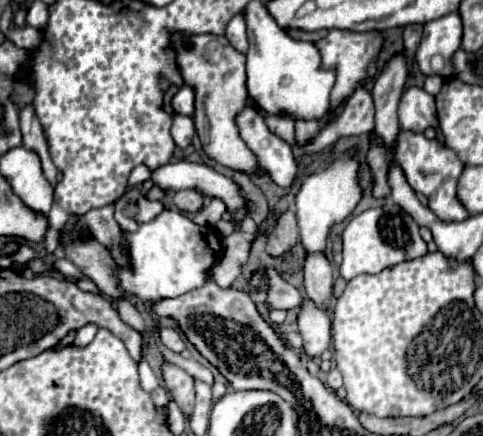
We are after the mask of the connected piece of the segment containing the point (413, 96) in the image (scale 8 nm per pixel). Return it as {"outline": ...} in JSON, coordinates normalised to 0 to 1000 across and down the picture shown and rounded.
{"outline":[[[845,200],[824,241],[828,291],[874,305],[882,291],[907,287],[899,222],[870,200]]]}

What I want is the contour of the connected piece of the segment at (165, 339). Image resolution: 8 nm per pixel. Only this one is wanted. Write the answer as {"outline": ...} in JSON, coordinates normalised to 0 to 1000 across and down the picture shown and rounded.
{"outline":[[[335,755],[335,759],[331,759],[331,778],[335,778],[335,787],[340,787],[352,805],[360,805],[360,810],[381,805],[377,768],[373,768],[364,755]]]}

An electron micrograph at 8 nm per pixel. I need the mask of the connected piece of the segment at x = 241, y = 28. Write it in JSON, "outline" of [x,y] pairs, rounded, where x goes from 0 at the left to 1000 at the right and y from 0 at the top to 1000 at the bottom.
{"outline":[[[493,30],[476,44],[472,53],[472,67],[468,67],[468,89],[476,94],[476,103],[497,117],[497,122],[509,122],[513,117],[513,80],[509,80],[509,48],[505,48],[505,34]]]}

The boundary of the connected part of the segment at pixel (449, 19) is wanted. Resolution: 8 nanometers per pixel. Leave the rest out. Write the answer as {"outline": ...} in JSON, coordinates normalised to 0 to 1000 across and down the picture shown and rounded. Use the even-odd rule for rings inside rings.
{"outline":[[[948,30],[919,34],[878,57],[874,94],[861,117],[861,144],[878,172],[911,172],[932,177],[940,167],[940,149],[932,149],[932,131],[952,112],[957,94],[957,48]],[[899,126],[915,126],[919,154],[899,163],[890,140]]]}

